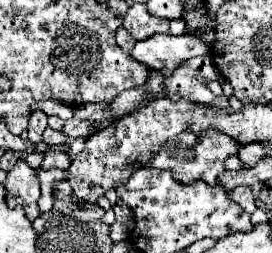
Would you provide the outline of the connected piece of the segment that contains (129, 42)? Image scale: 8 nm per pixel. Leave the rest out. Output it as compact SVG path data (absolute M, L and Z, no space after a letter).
M123 26L117 28L117 44L123 48L123 52L131 52L133 46L135 46L135 42L137 42L137 40L133 40Z

